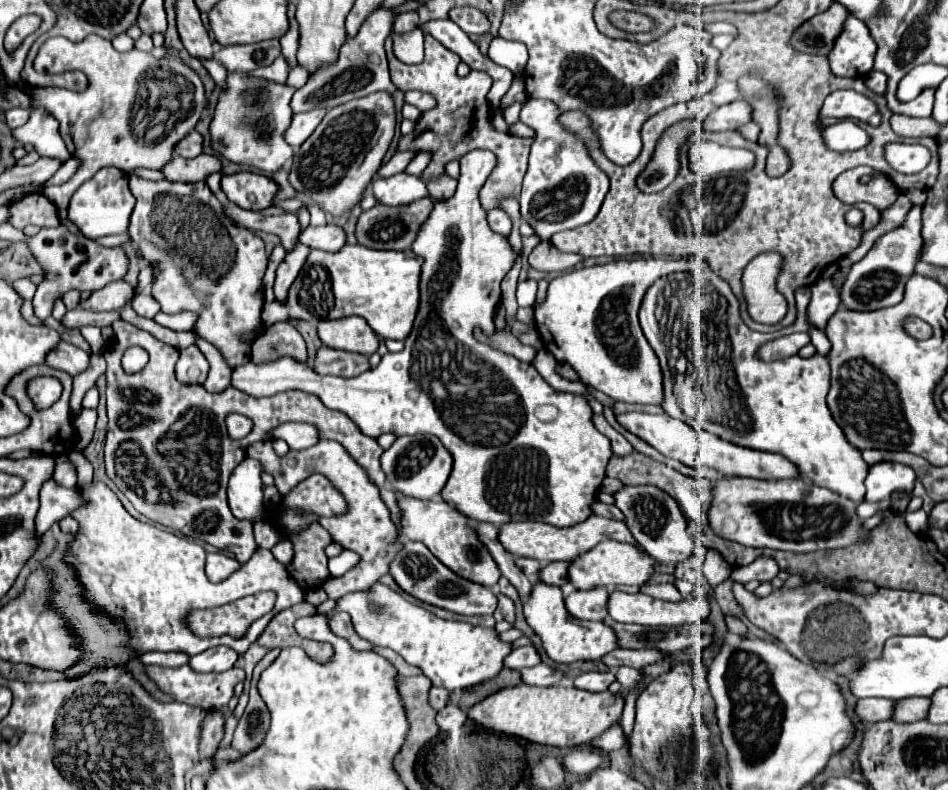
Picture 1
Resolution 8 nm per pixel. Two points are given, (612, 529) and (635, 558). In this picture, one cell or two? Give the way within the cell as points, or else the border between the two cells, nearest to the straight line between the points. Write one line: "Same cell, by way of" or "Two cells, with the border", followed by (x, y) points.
Two cells, with the border (570, 562), (582, 557), (582, 554), (587, 554), (592, 548), (600, 545), (600, 542), (606, 540), (635, 543)

